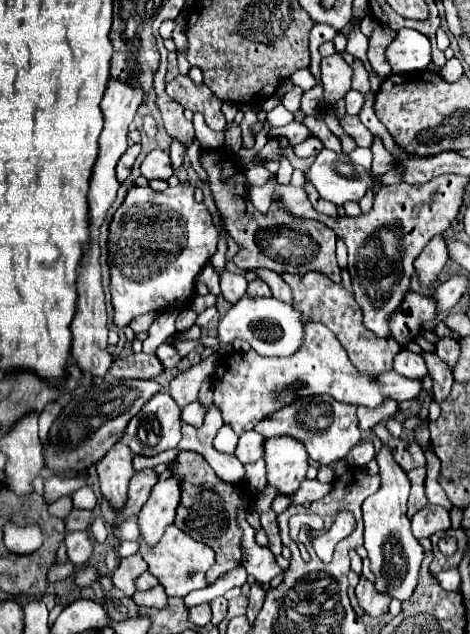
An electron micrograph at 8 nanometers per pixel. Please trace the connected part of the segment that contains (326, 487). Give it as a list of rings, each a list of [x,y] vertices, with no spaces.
[[[317,479],[315,481],[303,481],[299,491],[295,495],[291,495],[291,505],[305,505],[307,503],[313,503],[313,499],[323,499],[323,495],[331,491],[331,483],[319,483]]]

